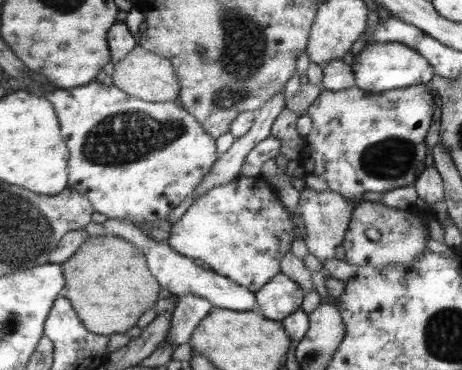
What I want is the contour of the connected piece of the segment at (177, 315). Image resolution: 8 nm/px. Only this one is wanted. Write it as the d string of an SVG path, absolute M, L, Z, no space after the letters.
M197 295L178 296L165 342L177 348L192 343L192 333L199 322L213 309L212 303Z

